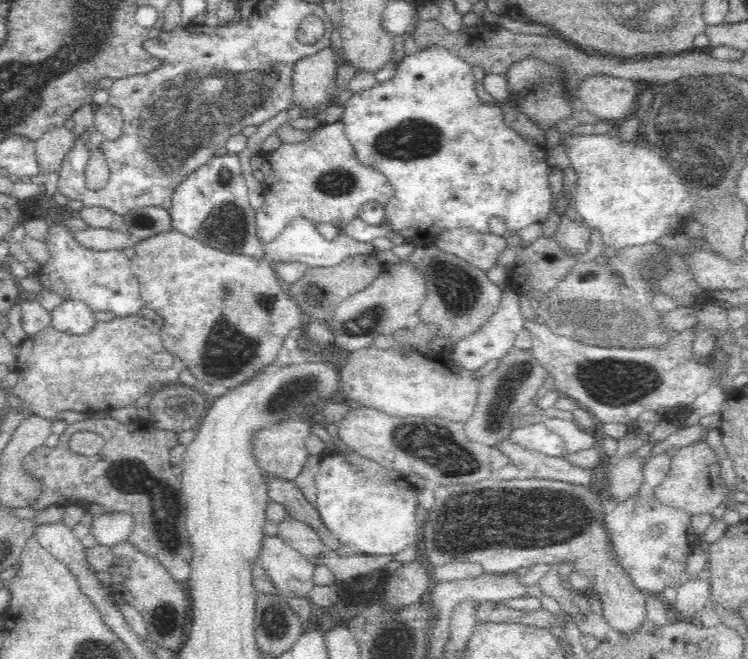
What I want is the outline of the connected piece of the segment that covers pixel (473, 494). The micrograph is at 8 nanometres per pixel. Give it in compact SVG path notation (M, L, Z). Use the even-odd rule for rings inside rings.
M488 478L472 486L446 486L434 488L436 502L430 510L430 518L422 524L420 538L424 540L426 548L426 562L432 566L442 566L446 562L468 562L480 564L484 574L516 574L522 566L536 566L536 564L562 564L566 560L574 560L574 568L578 574L586 574L590 582L590 590L600 594L604 604L604 620L610 624L610 630L618 634L632 634L640 630L646 622L646 592L638 590L632 578L622 570L616 562L614 552L610 550L610 536L606 534L606 524L602 522L604 514L600 512L600 504L606 496L596 496L590 488L566 484L566 482L552 482L542 478Z

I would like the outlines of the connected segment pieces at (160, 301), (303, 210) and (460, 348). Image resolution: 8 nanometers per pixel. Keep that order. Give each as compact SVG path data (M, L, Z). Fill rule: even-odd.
M176 230L148 236L140 240L134 250L132 274L140 282L142 300L164 318L162 342L166 352L180 358L198 382L210 386L220 384L218 394L224 394L262 372L278 358L288 332L292 328L304 328L306 316L292 300L288 288L278 280L268 258L254 260L240 254L226 254Z
M342 120L334 124L320 124L306 142L282 142L276 150L264 152L262 158L262 166L266 168L266 202L258 210L256 220L258 234L264 244L278 238L294 218L304 218L314 228L332 224L334 228L342 230L348 222L358 218L358 210L364 204L374 200L382 206L388 206L396 194L382 172L358 162Z
M510 288L504 290L504 296L502 296L502 302L496 310L496 314L482 326L482 330L474 336L468 336L460 342L456 342L454 350L452 352L452 358L458 366L462 366L464 370L470 370L470 372L476 372L480 368L486 366L486 362L492 362L492 360L500 360L512 346L514 346L514 340L516 340L516 334L518 330L524 326L524 316L520 312L520 294L518 292L512 292Z

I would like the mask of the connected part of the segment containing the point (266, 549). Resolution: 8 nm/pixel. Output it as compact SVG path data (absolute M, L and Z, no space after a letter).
M276 532L262 540L260 564L272 578L278 594L288 598L308 598L314 584L316 564L288 546Z

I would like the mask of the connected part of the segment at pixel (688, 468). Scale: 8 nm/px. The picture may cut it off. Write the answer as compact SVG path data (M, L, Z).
M698 440L696 444L690 444L688 448L680 450L672 460L668 476L654 488L654 498L662 502L664 506L686 510L692 516L694 514L712 514L712 510L730 494L720 480L720 464L706 440Z

